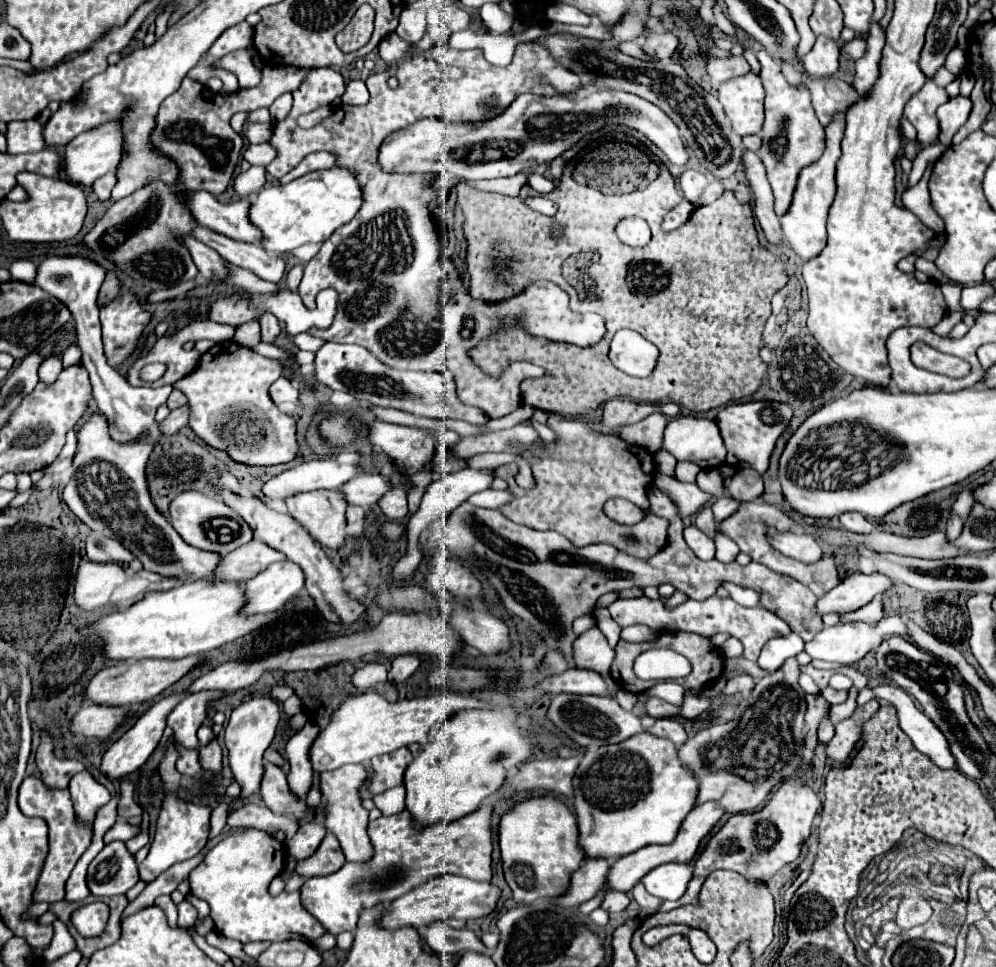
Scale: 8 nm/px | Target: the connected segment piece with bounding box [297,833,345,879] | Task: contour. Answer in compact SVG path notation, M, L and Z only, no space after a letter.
M327 833L323 843L319 845L317 853L309 857L309 861L299 861L297 871L309 879L309 877L319 877L319 875L331 875L339 871L345 863L345 857L341 853L341 845L333 833Z

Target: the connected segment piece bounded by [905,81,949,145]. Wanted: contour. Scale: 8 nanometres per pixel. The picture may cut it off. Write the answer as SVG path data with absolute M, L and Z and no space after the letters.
M927 81L919 93L915 93L905 105L905 115L917 129L917 141L931 145L939 137L939 119L935 115L937 107L949 101L949 95L935 81Z

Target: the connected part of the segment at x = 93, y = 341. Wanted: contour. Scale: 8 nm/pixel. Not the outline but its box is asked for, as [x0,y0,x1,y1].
[35,255,173,443]

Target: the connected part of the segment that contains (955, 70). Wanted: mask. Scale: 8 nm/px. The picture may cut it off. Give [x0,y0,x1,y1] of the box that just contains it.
[945,47,967,75]

